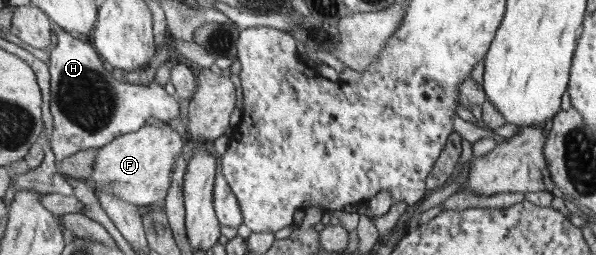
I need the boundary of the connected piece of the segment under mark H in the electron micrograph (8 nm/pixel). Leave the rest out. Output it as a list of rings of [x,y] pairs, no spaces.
[[[52,23],[51,32],[56,35],[56,47],[50,53],[50,113],[52,114],[52,140],[51,150],[56,160],[74,156],[85,150],[98,150],[126,133],[134,133],[145,126],[147,119],[154,117],[158,122],[172,121],[179,115],[179,105],[169,88],[157,85],[156,81],[150,81],[148,86],[135,85],[130,81],[116,80],[112,78],[112,69],[105,69],[104,58],[86,38],[74,37],[60,26]]]

